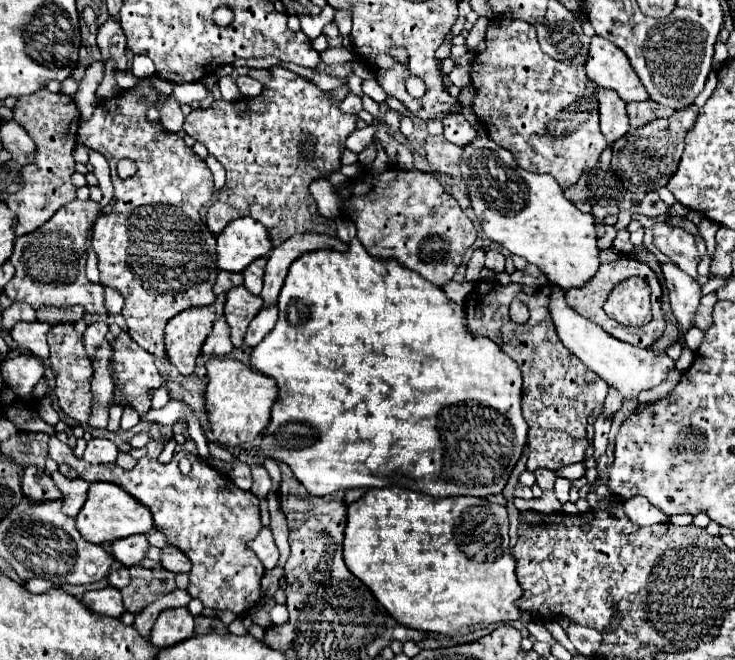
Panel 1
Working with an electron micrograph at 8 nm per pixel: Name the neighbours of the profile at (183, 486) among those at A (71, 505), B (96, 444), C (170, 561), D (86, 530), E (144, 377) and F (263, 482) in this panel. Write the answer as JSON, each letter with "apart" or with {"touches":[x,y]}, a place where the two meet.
{"A":{"touches":[83,479]},"B":{"touches":[96,463]},"C":{"touches":[183,553]},"D":{"touches":[131,495]},"E":"apart","F":{"touches":[255,495]}}

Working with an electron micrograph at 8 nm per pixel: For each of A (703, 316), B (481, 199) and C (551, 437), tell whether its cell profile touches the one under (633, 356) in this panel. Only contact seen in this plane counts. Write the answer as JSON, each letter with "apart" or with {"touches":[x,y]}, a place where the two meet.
{"A":"apart","B":{"touches":[558,286]},"C":{"touches":[567,347]}}

